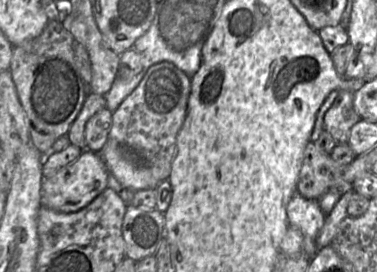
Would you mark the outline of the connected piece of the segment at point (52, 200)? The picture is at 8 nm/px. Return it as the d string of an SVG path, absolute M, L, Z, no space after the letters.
M83 150L75 161L57 170L54 175L43 177L41 205L63 213L77 212L90 204L108 187L107 181L108 169L100 153Z

